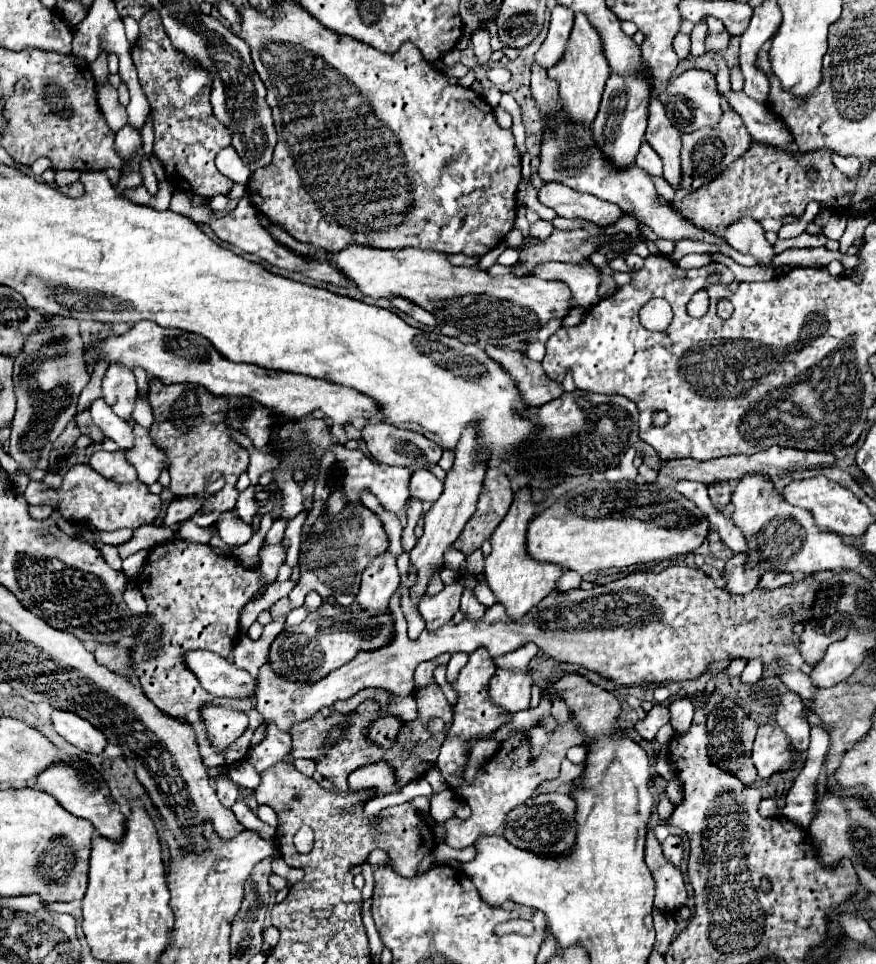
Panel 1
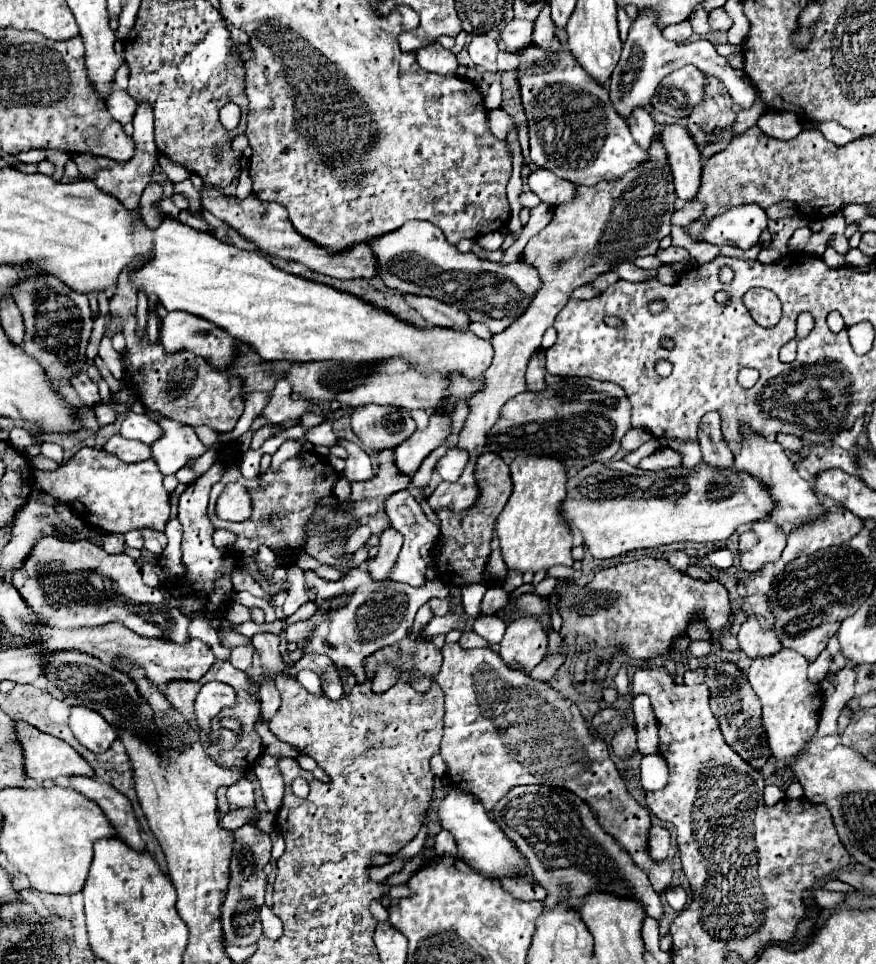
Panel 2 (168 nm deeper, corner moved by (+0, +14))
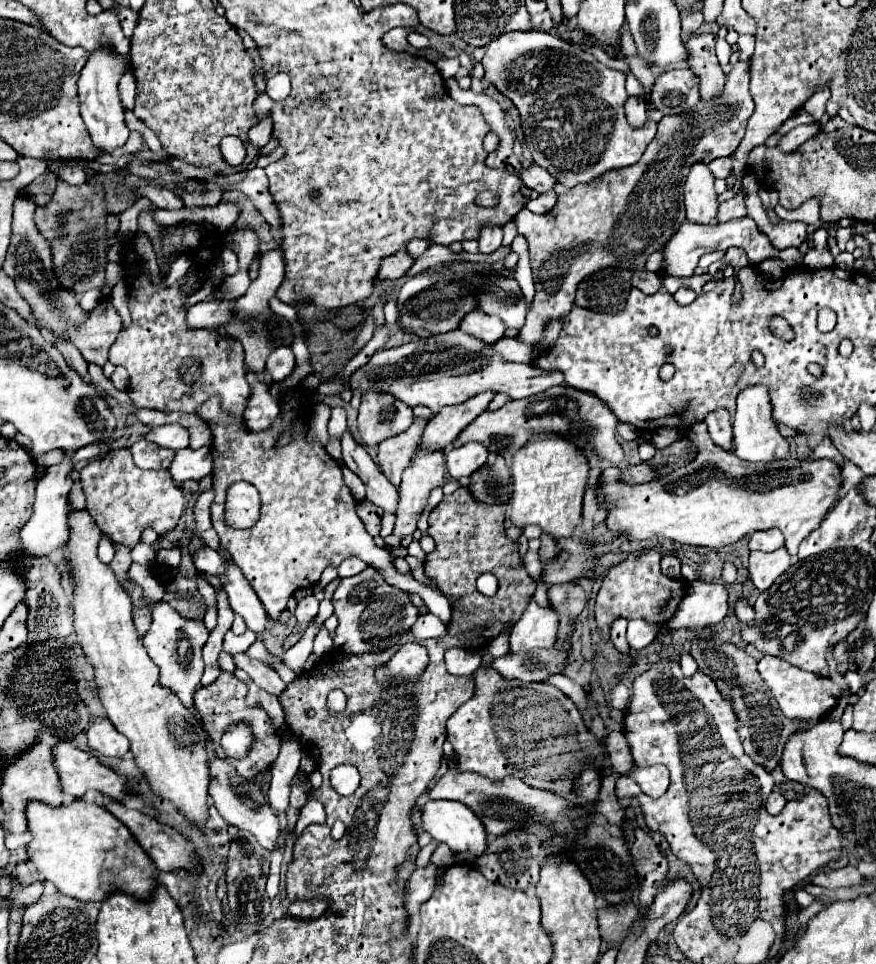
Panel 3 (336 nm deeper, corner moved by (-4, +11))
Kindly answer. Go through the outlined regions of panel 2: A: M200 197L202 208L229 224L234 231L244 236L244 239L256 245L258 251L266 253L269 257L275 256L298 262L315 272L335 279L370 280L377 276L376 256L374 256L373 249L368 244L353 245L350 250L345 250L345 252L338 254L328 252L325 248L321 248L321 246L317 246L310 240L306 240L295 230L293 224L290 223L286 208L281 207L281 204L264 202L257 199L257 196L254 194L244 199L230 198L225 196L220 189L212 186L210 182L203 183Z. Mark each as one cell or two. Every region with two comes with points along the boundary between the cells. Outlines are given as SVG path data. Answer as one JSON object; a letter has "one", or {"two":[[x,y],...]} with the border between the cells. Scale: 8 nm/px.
{"A":"one"}

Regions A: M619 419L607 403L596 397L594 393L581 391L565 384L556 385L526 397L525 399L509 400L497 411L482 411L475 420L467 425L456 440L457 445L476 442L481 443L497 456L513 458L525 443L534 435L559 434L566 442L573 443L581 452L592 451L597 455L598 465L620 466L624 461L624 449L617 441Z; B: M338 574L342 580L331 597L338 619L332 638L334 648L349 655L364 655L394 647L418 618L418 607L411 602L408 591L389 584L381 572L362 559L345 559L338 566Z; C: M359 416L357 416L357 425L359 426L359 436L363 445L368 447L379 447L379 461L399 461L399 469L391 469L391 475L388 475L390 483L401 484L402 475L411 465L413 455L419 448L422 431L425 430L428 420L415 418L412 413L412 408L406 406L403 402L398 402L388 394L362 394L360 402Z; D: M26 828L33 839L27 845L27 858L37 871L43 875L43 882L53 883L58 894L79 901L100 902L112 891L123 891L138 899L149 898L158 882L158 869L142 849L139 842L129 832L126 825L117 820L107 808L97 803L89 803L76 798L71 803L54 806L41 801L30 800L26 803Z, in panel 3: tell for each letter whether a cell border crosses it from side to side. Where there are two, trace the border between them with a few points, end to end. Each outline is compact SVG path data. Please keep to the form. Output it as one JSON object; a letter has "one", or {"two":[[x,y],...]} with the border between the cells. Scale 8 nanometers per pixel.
{"A":"one","B":{"two":[[370,567],[356,573],[342,578]]},"C":{"two":[[415,418],[405,430],[386,438],[381,443]]},"D":"one"}

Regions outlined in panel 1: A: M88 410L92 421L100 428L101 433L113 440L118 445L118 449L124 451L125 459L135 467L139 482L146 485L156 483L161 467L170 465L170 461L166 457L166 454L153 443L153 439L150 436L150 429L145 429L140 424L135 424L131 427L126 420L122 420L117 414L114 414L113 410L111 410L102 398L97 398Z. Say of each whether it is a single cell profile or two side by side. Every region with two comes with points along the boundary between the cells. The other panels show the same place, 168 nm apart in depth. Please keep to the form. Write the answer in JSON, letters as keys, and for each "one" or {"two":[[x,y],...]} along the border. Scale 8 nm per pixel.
{"A":{"two":[[132,427],[133,443],[130,447],[123,450]]}}

